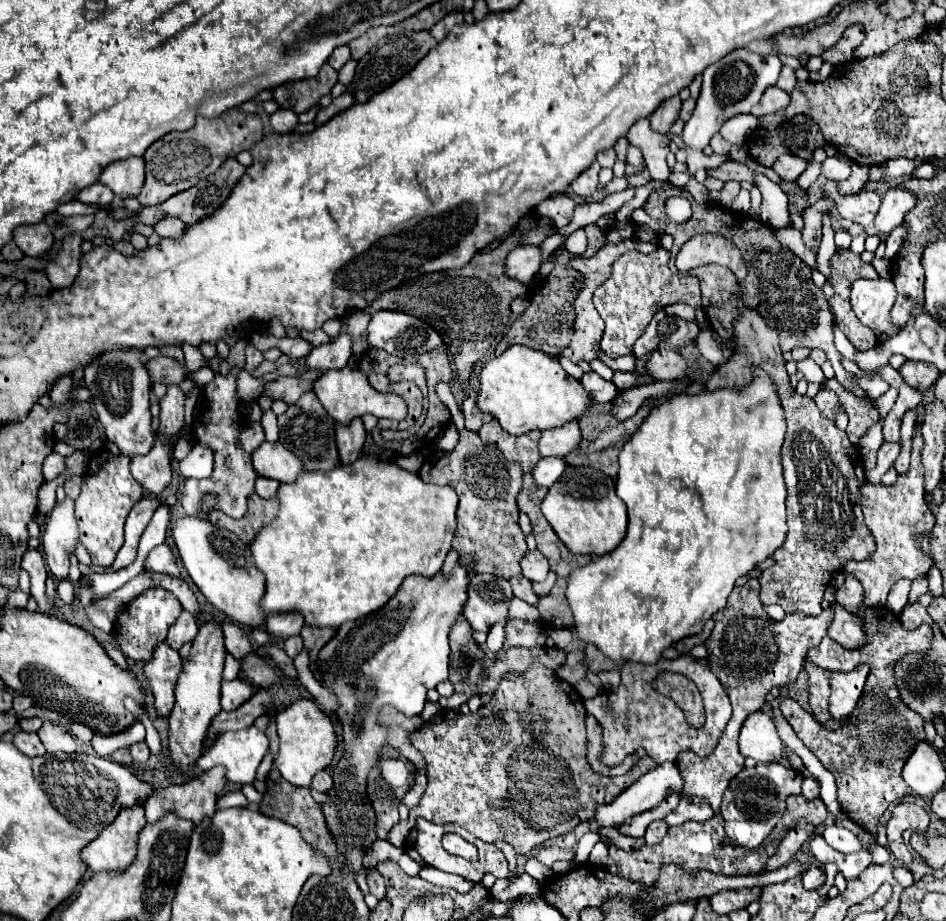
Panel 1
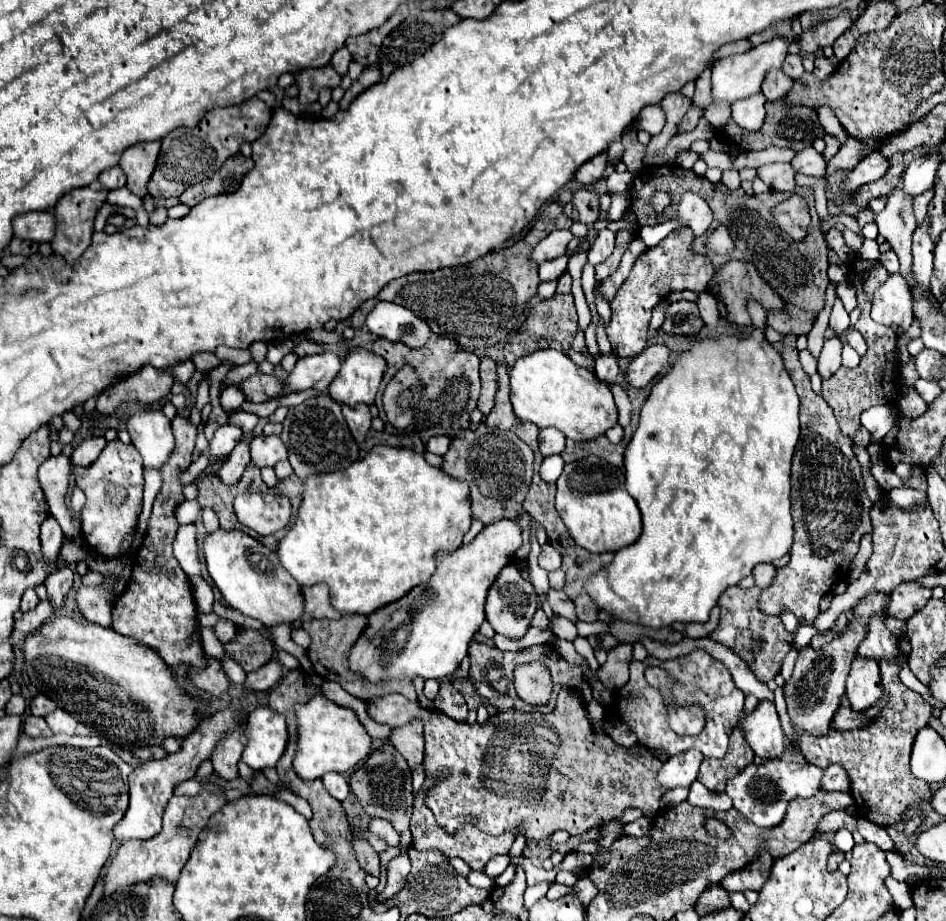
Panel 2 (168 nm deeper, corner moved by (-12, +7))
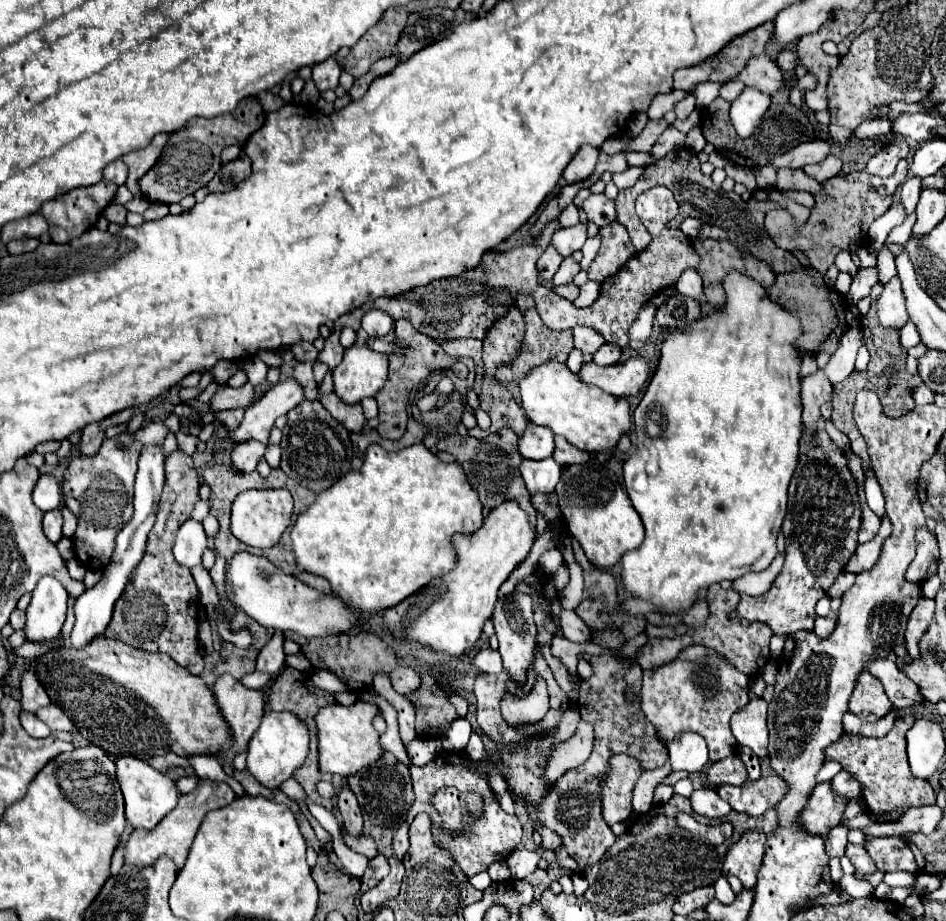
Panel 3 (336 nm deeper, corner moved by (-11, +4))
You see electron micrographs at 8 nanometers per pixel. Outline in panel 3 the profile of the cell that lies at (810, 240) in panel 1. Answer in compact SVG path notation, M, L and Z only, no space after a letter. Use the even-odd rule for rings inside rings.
M893 136L865 166L867 172L877 176L891 176L895 172L895 166L901 158L907 158L911 146L903 136Z

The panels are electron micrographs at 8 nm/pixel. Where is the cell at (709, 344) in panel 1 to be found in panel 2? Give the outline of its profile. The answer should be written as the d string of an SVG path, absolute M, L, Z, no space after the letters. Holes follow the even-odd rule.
M700 293L698 295L698 309L700 309L700 315L702 315L704 323L710 329L716 329L718 321L720 321L720 311L718 311L716 299L710 293Z

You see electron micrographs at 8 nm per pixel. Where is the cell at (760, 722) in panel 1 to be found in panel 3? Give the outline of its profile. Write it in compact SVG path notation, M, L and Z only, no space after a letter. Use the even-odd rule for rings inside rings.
M751 698L749 704L733 714L731 730L741 746L749 746L759 758L767 756L767 702L763 698Z

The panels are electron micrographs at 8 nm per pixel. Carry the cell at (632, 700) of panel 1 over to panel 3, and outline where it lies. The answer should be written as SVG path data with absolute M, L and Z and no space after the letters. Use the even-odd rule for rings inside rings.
M687 646L679 656L663 666L643 670L641 710L655 726L657 738L667 744L675 734L689 730L707 740L709 760L717 762L731 756L737 740L731 734L729 718L749 702L749 678L727 664L727 658L705 646ZM693 712L693 714L691 714Z

